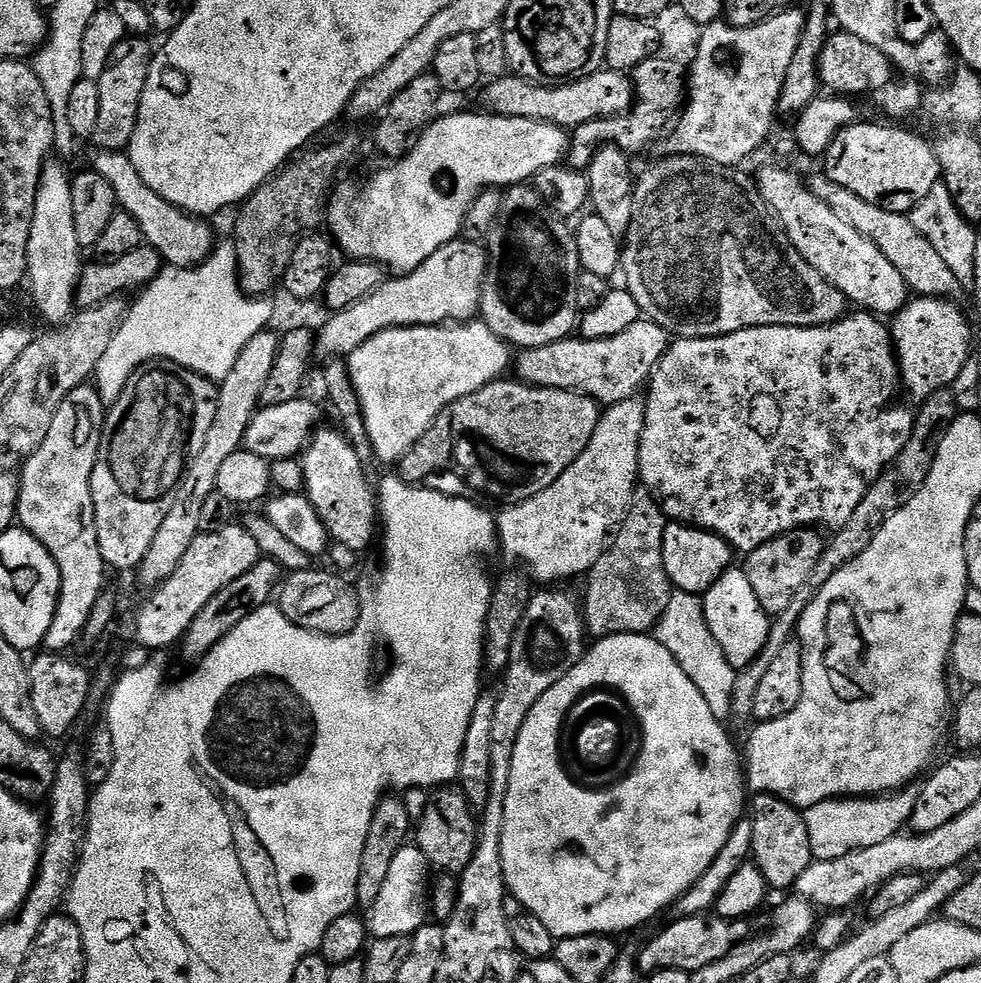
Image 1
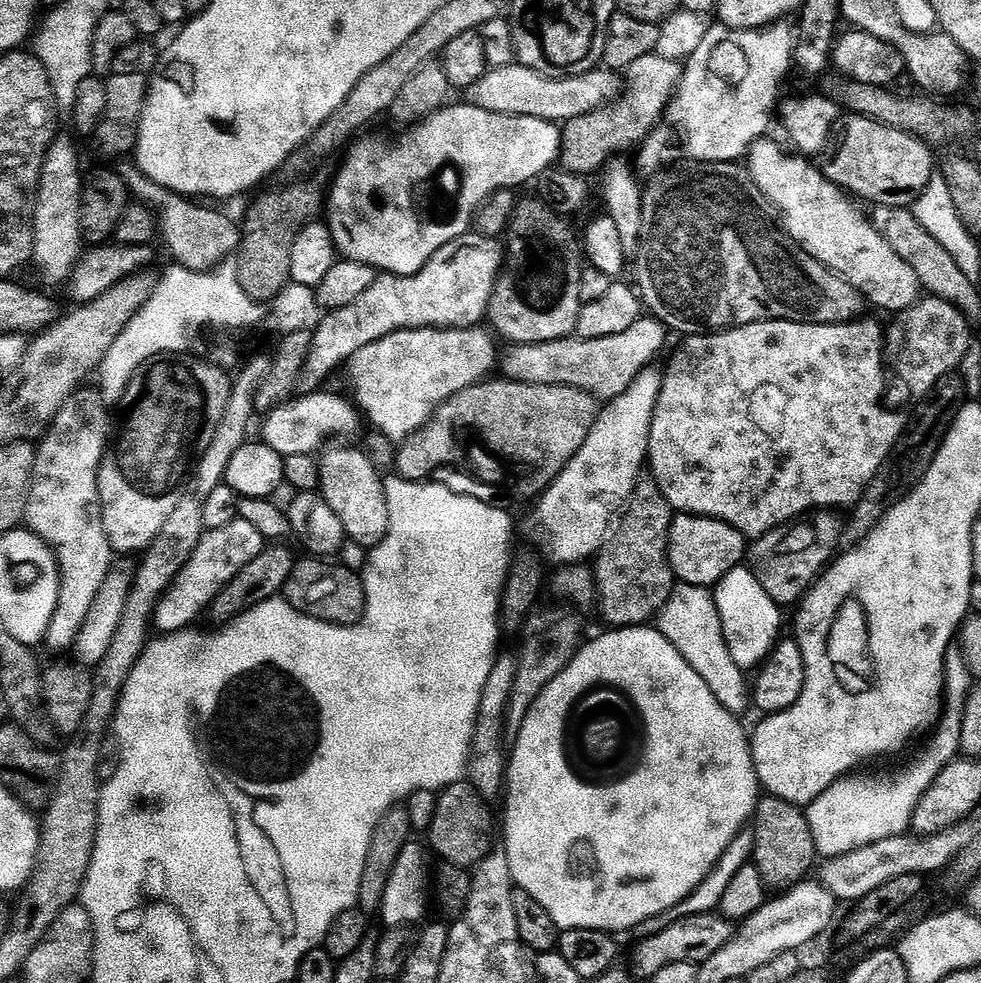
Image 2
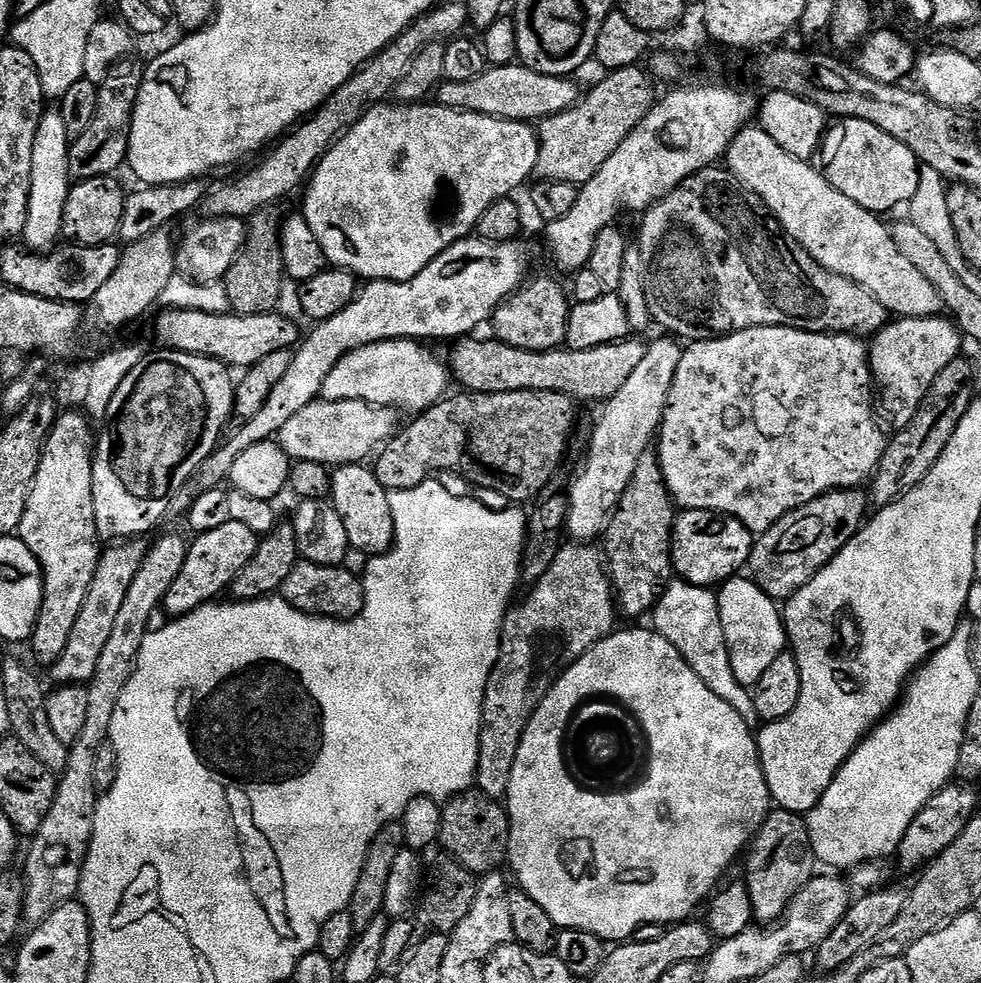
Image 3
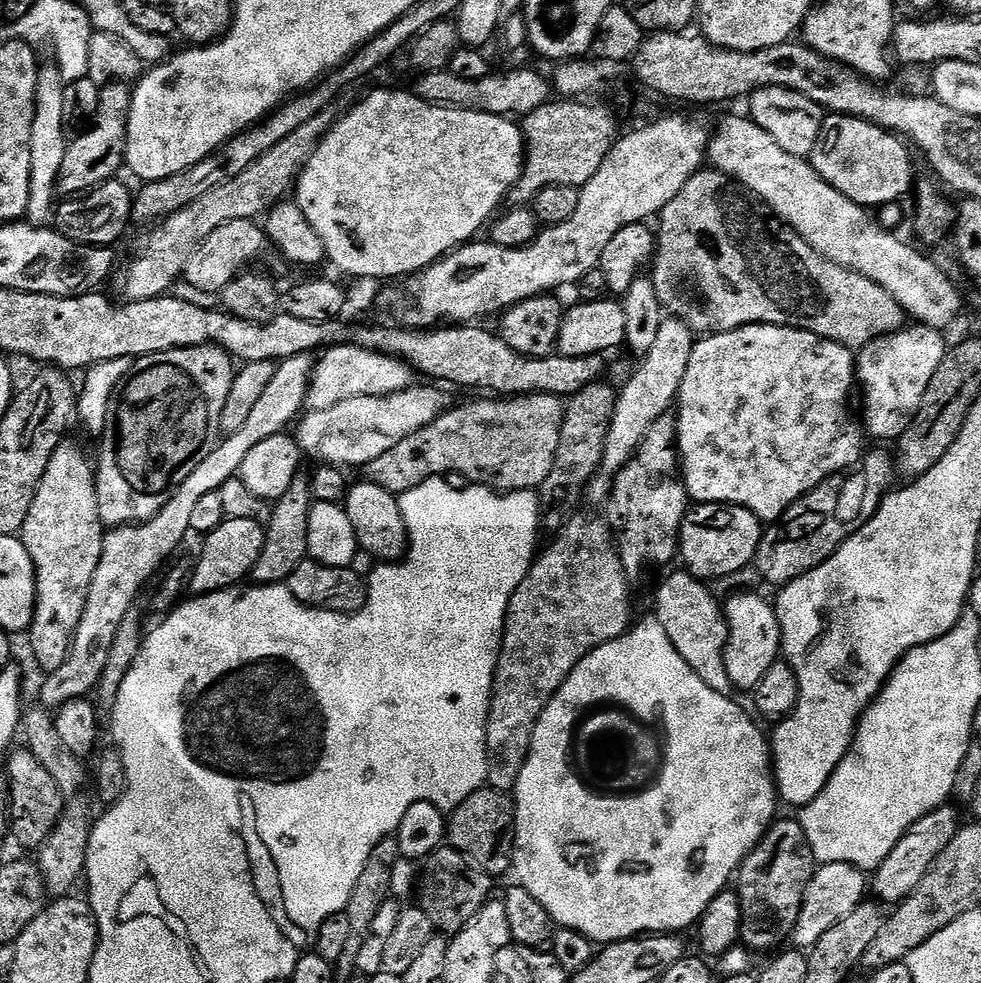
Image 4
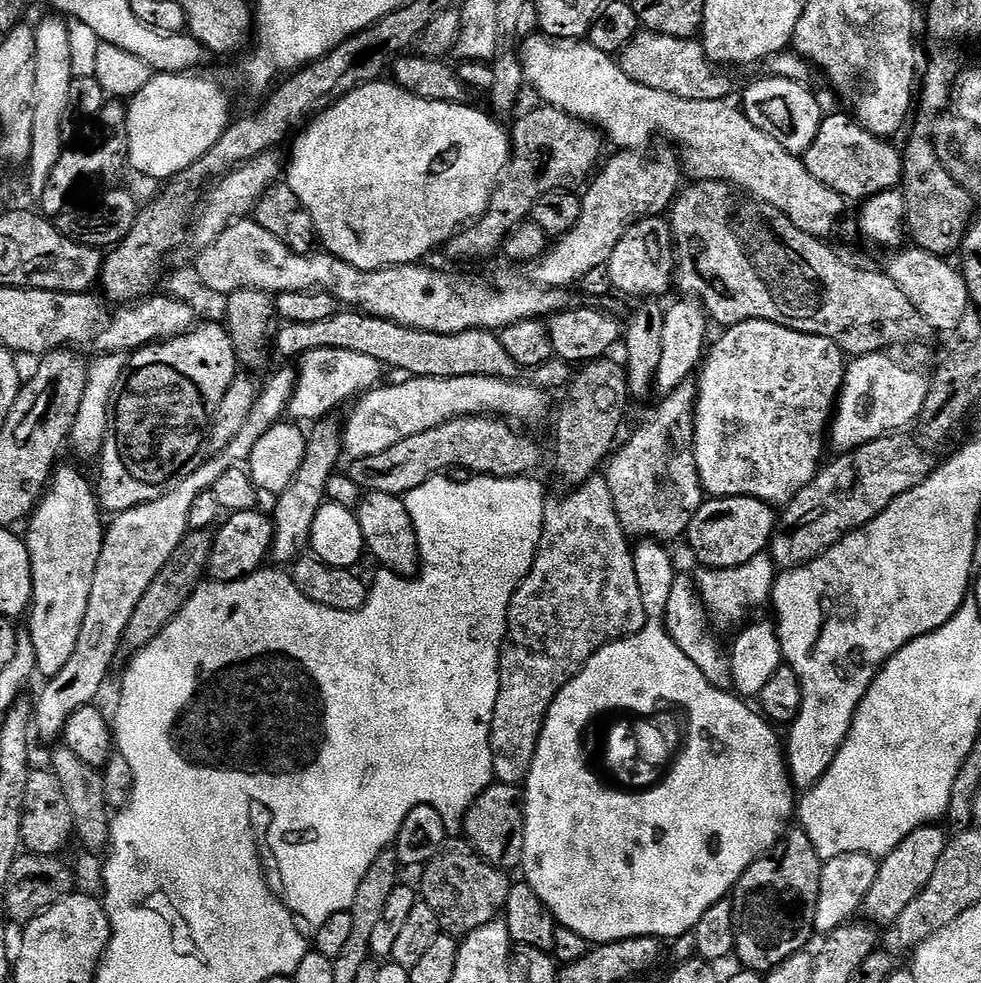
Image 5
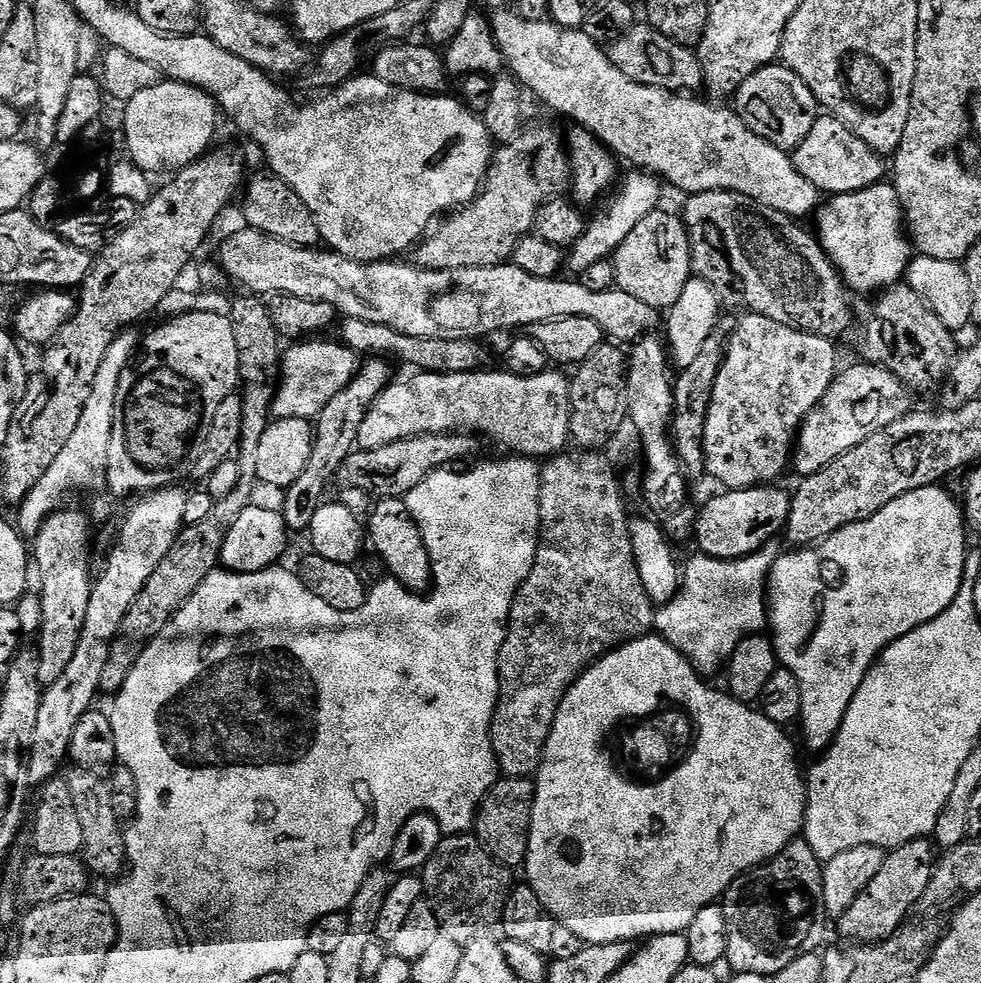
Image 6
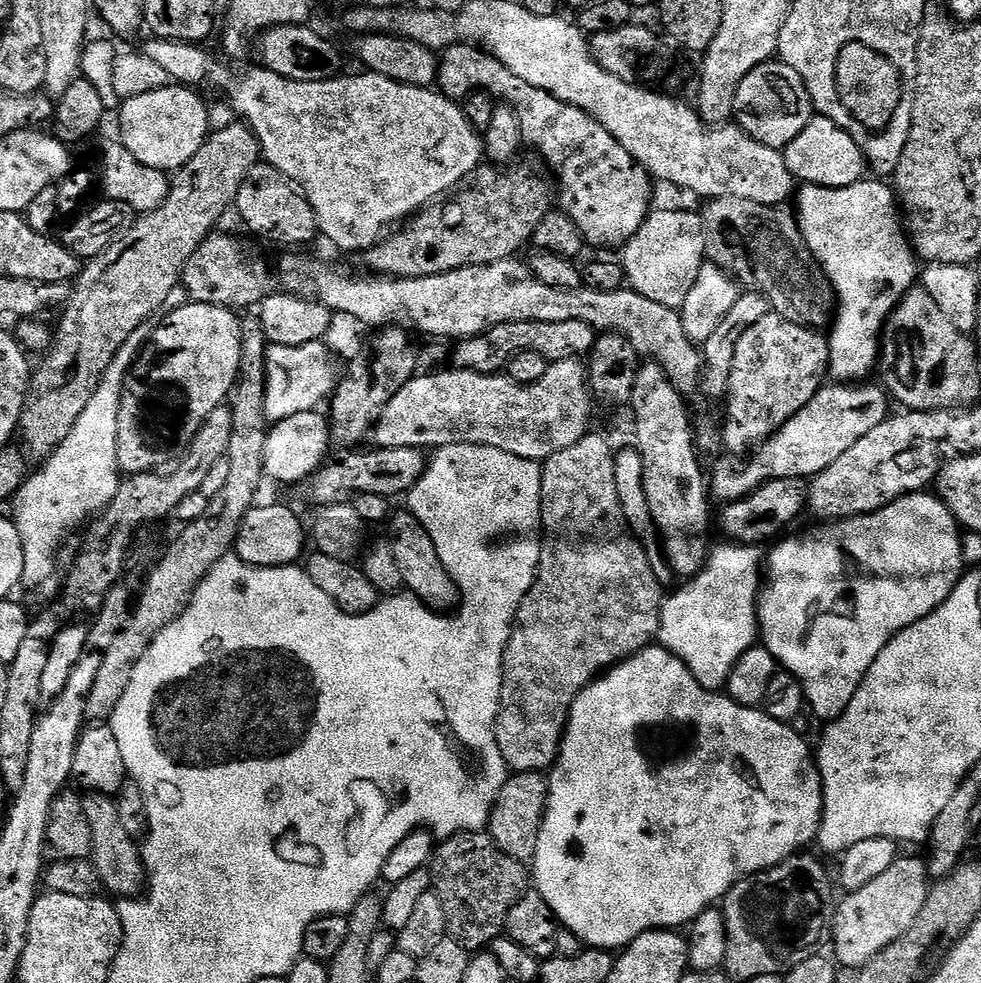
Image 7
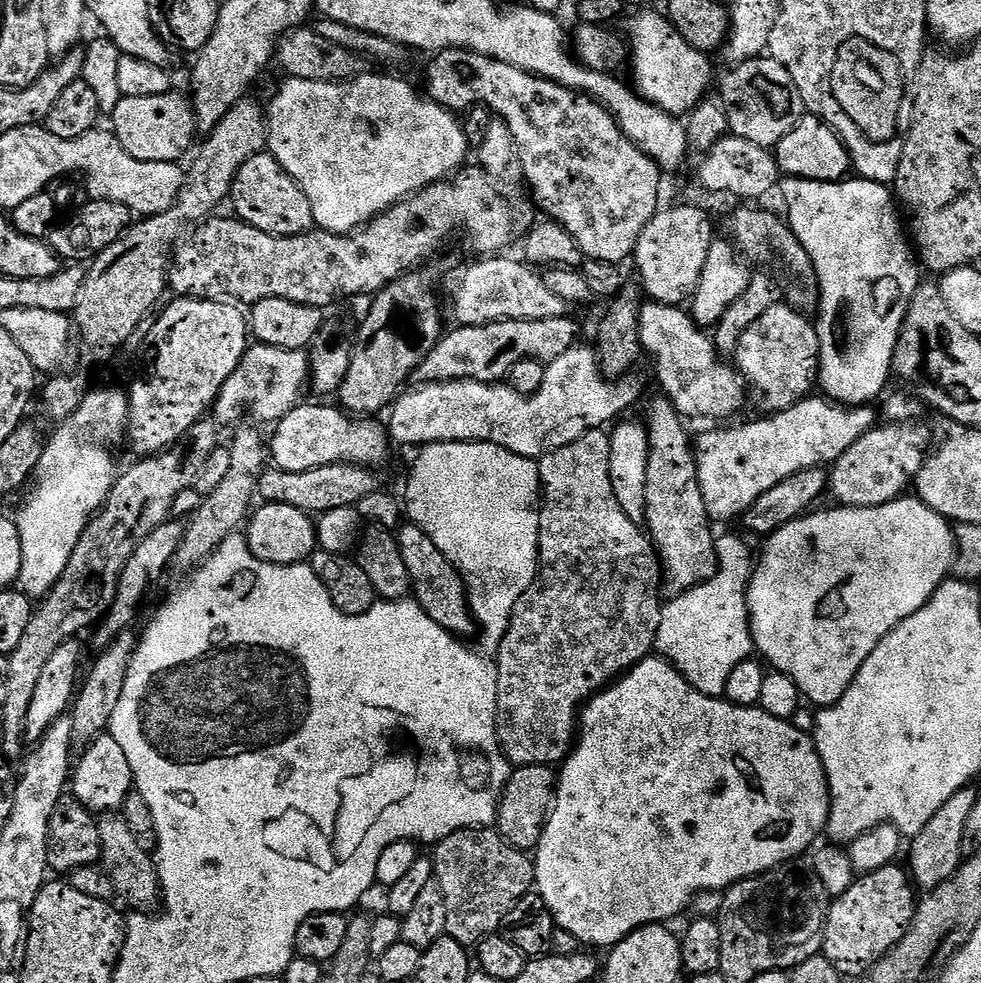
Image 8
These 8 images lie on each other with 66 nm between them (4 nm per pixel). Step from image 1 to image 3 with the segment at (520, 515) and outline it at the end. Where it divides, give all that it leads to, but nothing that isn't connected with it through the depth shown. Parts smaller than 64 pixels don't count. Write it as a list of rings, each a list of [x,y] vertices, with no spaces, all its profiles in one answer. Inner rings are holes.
[[[656,340],[649,343],[644,350],[642,363],[630,374],[630,379],[622,385],[622,390],[614,394],[603,405],[600,412],[600,421],[588,440],[588,453],[572,480],[572,485],[567,485],[568,495],[568,518],[566,525],[567,535],[576,542],[592,542],[603,537],[608,531],[612,516],[616,513],[616,507],[620,505],[622,494],[626,486],[630,486],[630,478],[634,478],[634,469],[638,467],[638,458],[646,454],[653,447],[660,431],[660,423],[664,417],[664,411],[670,398],[670,386],[674,384],[674,374],[678,372],[681,345],[676,345],[672,340]]]

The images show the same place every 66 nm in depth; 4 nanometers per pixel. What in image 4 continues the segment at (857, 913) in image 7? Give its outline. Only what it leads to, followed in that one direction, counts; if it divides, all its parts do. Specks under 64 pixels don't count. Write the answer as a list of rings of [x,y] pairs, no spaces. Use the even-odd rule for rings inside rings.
[[[947,803],[918,818],[916,825],[900,839],[898,846],[894,846],[894,850],[890,850],[890,854],[886,854],[884,861],[874,869],[870,888],[873,893],[876,891],[874,896],[877,901],[895,906],[902,903],[911,892],[918,890],[918,882],[926,878],[926,870],[934,866],[938,854],[942,854],[942,850],[946,850],[946,846],[954,842],[954,834],[960,832],[962,827],[960,812],[952,807],[951,803]]]

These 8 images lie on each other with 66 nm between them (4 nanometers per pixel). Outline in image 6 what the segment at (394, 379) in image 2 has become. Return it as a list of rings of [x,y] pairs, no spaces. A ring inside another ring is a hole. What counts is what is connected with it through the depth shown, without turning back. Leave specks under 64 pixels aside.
[[[312,338],[307,342],[296,342],[292,349],[285,351],[283,353],[282,359],[280,361],[280,383],[276,389],[276,400],[272,403],[272,415],[275,419],[285,420],[286,418],[302,418],[303,420],[311,421],[313,418],[320,415],[320,412],[326,406],[326,402],[330,402],[330,398],[334,398],[334,394],[338,394],[338,390],[342,390],[350,381],[356,377],[356,370],[358,367],[358,356],[357,353],[352,352],[343,343],[335,342],[336,344],[331,344],[330,341],[324,340],[328,338]]]

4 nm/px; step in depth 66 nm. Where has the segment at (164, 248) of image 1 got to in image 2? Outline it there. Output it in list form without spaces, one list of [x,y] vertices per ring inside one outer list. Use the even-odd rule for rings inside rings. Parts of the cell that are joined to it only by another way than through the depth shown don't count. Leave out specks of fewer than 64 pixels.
[[[131,166],[123,169],[124,182],[128,191],[141,204],[147,204],[154,209],[158,217],[158,232],[164,236],[164,244],[173,256],[175,263],[181,268],[194,272],[212,272],[225,263],[224,260],[233,255],[240,247],[241,225],[236,224],[228,216],[215,212],[212,208],[203,208],[203,203],[192,198],[185,198],[168,188],[158,186],[149,180],[139,167]]]

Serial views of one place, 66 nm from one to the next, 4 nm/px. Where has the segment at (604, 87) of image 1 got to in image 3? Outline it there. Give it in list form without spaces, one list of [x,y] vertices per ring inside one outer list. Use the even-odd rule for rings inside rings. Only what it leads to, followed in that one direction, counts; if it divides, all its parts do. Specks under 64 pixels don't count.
[[[513,62],[489,66],[482,74],[478,74],[478,78],[470,78],[470,82],[445,80],[434,96],[444,108],[459,112],[473,112],[503,120],[539,122],[547,116],[562,114],[562,110],[570,110],[576,105],[577,100],[581,99],[582,88],[580,92],[574,81],[572,78],[542,74],[525,64]]]

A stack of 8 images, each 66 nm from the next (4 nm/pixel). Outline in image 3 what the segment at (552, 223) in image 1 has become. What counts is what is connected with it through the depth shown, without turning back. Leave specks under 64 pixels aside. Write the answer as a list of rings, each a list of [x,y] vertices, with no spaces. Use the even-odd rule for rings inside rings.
[[[540,276],[537,280],[531,280],[521,284],[511,296],[496,307],[490,321],[491,335],[518,350],[549,352],[550,349],[564,344],[570,296],[565,285],[563,288],[552,276]]]

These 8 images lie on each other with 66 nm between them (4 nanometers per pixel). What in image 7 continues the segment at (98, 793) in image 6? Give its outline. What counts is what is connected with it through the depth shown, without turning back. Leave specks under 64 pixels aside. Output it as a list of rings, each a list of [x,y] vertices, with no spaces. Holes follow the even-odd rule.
[[[88,794],[84,796],[86,822],[90,822],[90,838],[92,839],[92,864],[98,870],[98,878],[105,893],[116,898],[136,898],[145,891],[146,873],[141,845],[137,837],[132,836],[122,826],[118,806],[110,796]]]

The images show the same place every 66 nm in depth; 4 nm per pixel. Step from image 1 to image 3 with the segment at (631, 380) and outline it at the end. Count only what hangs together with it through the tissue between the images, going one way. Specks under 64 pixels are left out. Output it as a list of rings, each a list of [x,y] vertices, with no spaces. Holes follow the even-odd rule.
[[[460,338],[451,345],[452,360],[450,359],[450,376],[453,381],[460,383],[461,389],[469,392],[485,392],[486,394],[494,394],[495,392],[557,392],[558,394],[566,394],[571,400],[583,402],[583,400],[600,400],[599,402],[607,402],[611,396],[618,394],[618,390],[622,390],[622,385],[630,379],[630,374],[634,374],[635,368],[642,363],[644,350],[646,347],[645,341],[640,341],[640,338],[629,338],[627,340],[619,340],[613,344],[606,346],[594,346],[594,350],[574,350],[567,346],[552,348],[549,352],[531,352],[530,350],[518,350],[509,344],[503,344],[501,340],[495,338],[487,338],[488,340],[472,340],[476,338]]]

